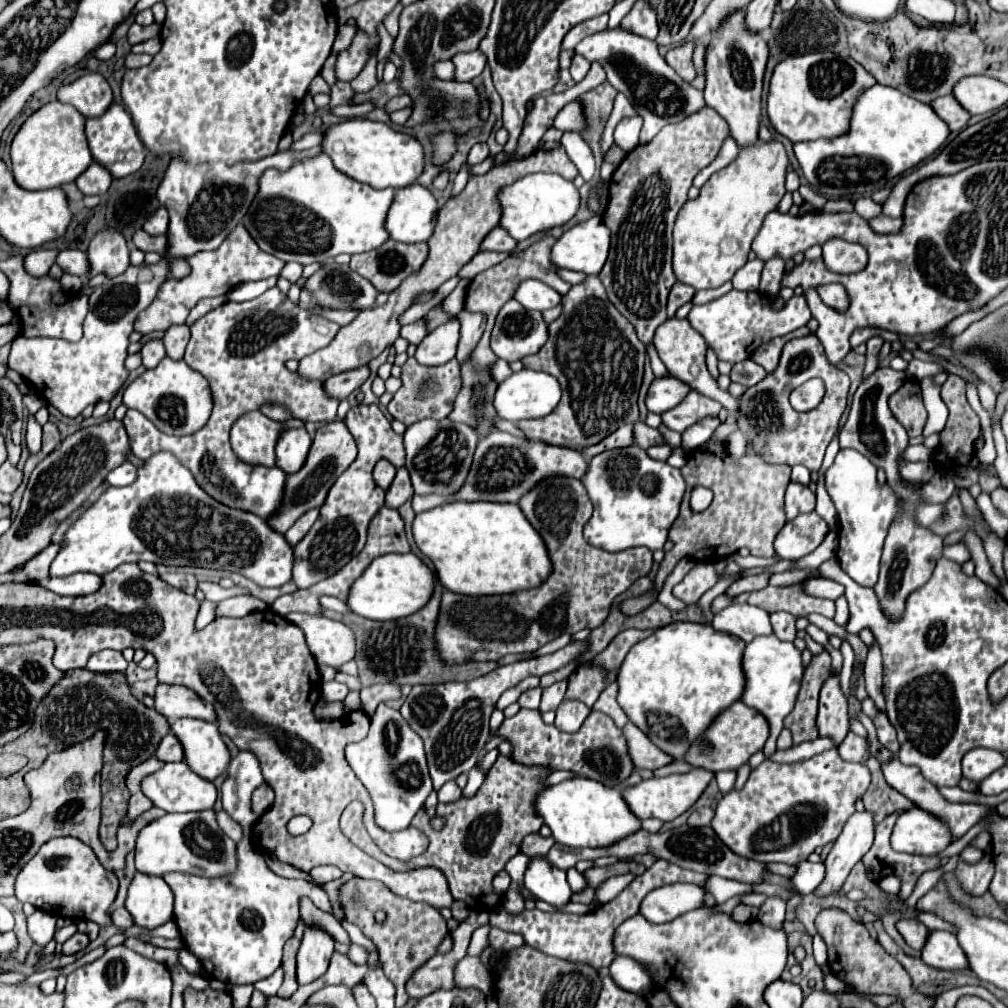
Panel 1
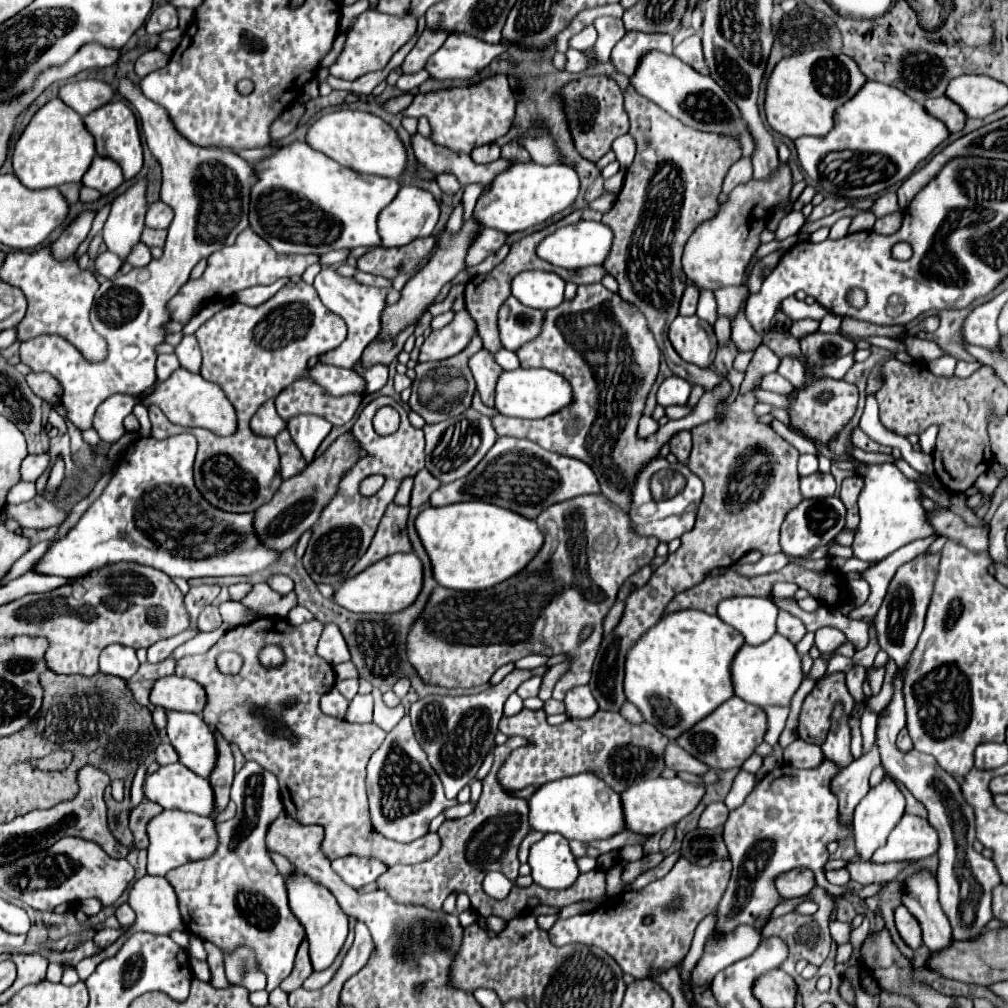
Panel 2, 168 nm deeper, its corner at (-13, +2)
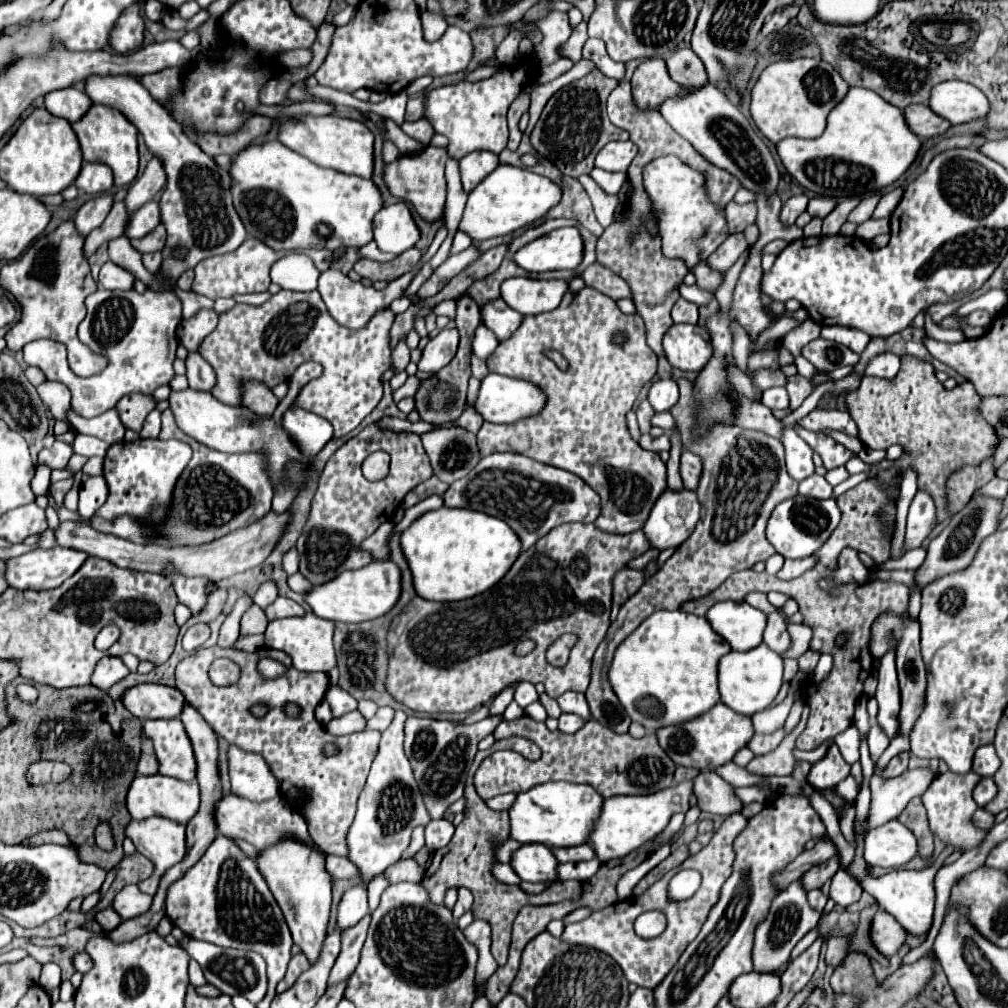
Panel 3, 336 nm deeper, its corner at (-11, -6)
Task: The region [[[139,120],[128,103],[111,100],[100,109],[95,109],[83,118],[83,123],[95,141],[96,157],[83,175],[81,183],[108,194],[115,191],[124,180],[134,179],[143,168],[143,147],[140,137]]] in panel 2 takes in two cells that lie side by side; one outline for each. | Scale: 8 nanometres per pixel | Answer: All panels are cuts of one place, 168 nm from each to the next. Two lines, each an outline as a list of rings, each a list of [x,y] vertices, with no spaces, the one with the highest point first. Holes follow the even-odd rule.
[[[111,100],[83,118],[83,123],[95,141],[96,156],[108,157],[120,165],[124,180],[134,179],[143,168],[143,147],[139,120],[128,103]]]
[[[96,156],[83,175],[81,183],[84,187],[99,191],[101,194],[108,194],[120,187],[123,181],[122,170],[116,161]]]

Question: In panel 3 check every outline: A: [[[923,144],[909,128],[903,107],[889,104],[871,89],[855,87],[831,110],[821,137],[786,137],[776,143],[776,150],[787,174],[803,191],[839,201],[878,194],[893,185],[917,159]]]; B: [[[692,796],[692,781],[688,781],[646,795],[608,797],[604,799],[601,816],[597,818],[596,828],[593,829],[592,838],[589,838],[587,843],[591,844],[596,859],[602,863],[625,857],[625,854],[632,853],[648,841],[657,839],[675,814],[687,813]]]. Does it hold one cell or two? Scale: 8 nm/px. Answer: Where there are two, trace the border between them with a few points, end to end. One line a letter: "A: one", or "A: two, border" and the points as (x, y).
A: one
B: one

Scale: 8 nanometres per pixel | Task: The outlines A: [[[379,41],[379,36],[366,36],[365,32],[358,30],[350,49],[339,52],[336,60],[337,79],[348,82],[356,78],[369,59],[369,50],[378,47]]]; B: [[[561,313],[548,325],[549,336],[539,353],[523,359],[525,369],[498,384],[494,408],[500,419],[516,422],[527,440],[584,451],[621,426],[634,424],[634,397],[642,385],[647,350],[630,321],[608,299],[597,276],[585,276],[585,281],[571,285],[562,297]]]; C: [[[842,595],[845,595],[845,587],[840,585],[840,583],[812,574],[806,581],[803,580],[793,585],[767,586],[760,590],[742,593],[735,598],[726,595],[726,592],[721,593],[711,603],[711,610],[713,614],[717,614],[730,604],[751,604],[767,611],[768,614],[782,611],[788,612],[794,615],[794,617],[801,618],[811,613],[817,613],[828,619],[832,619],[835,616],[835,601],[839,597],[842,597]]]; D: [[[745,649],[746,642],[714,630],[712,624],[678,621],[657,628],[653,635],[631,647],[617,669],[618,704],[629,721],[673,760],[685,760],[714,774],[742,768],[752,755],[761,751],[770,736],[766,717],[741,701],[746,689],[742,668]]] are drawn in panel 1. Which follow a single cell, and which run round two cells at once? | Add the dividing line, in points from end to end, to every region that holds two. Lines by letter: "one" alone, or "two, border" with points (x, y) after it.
A: one
B: two, border (525, 368), (548, 372), (560, 385), (560, 398), (548, 414), (516, 422)
C: two, border (806, 581), (804, 589), (810, 595), (834, 601)
D: two, border (740, 700), (736, 700), (715, 718), (689, 747), (685, 754), (685, 759)

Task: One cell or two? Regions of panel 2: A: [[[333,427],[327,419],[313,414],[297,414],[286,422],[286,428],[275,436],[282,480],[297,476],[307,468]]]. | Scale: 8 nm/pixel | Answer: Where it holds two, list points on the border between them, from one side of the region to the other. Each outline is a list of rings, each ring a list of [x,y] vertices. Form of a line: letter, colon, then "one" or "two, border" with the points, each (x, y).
A: two, border (285, 428), (288, 430), (298, 450), (308, 461)

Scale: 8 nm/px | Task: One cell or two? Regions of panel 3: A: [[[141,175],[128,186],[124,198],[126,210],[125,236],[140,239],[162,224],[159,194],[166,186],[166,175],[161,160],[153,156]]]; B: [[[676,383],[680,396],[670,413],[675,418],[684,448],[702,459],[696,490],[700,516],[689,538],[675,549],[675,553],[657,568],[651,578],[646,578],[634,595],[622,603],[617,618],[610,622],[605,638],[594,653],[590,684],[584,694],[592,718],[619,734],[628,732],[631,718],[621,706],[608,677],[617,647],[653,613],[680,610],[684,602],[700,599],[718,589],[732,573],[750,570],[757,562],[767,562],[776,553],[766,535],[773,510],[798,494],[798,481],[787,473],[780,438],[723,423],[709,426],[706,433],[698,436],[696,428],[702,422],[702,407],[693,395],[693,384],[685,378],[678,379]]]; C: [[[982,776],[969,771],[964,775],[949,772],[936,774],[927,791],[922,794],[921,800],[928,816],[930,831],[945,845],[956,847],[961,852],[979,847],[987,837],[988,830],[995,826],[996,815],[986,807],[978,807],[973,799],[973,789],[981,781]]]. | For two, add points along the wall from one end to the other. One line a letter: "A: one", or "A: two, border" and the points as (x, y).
A: two, border (156, 199), (154, 198), (143, 204), (128, 219), (127, 223)
B: one
C: two, border (978, 807), (972, 815), (972, 820), (978, 827), (987, 830)

